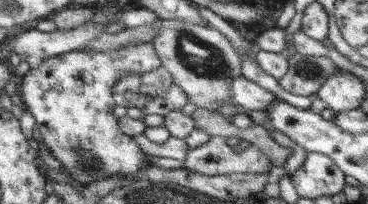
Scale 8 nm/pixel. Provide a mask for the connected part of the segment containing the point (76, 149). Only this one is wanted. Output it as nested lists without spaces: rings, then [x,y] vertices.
[[[149,43],[120,47],[101,53],[83,53],[79,50],[43,60],[38,68],[30,70],[19,81],[19,92],[25,107],[34,115],[45,145],[53,156],[65,166],[63,170],[71,174],[73,180],[77,180],[87,187],[95,180],[105,180],[106,176],[115,176],[115,174],[117,176],[121,174],[124,179],[131,178],[139,170],[144,170],[152,164],[147,153],[143,153],[137,145],[135,138],[117,128],[117,120],[111,114],[111,110],[115,108],[112,90],[121,75],[125,75],[129,71],[145,73],[157,69],[159,65],[160,58],[156,54],[155,48],[151,47]]]

